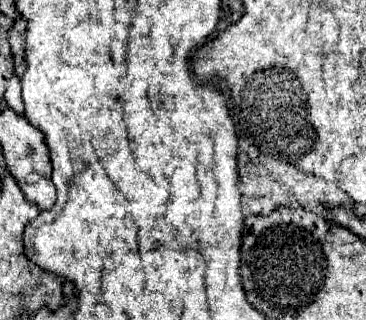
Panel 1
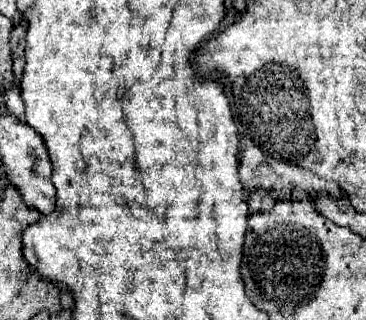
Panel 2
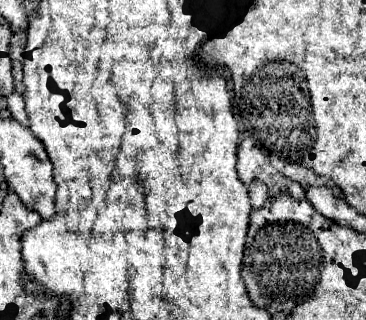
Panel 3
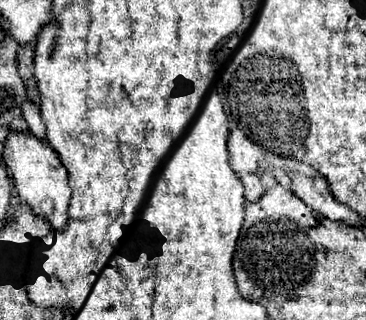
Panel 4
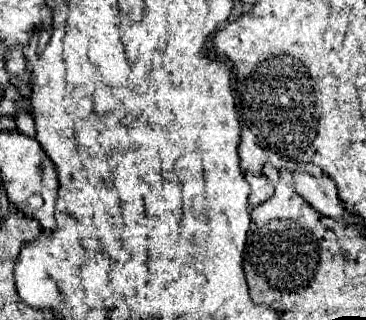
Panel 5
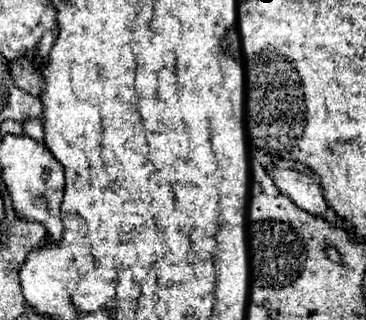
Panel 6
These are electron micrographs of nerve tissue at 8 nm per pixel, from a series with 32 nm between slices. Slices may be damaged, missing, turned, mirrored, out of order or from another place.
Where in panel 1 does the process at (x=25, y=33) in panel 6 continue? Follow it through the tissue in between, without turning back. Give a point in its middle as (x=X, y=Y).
(x=7, y=2)

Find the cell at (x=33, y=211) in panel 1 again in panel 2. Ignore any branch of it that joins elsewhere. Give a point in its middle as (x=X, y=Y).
(x=14, y=294)

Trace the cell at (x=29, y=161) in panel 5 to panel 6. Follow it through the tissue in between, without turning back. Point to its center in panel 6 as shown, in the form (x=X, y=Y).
(x=36, y=181)

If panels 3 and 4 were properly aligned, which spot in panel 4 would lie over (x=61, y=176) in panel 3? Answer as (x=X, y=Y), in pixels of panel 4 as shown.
(x=76, y=183)

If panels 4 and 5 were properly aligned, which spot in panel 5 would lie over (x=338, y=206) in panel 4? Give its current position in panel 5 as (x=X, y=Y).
(x=347, y=211)

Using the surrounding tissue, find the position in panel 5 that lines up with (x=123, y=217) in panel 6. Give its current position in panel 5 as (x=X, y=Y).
(x=116, y=217)

